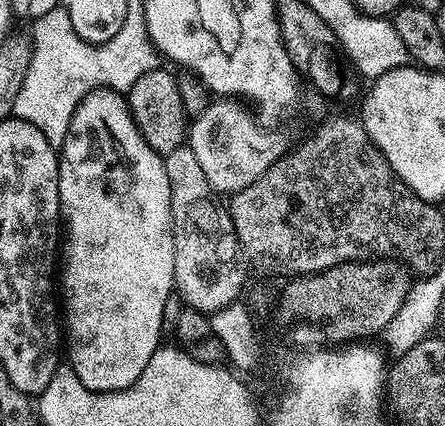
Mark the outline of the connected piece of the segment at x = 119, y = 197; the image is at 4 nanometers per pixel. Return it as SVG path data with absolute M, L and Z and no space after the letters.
M101 89L92 91L81 101L74 117L70 121L70 129L66 133L66 141L60 155L60 176L58 177L58 193L60 194L60 217L62 231L66 238L62 243L62 266L58 271L58 283L64 286L64 303L62 299L62 315L66 320L66 363L72 372L91 391L118 391L134 385L142 371L149 364L156 349L161 346L160 335L164 331L162 313L166 309L166 301L174 294L174 237L172 236L172 218L170 217L170 181L166 177L164 156L159 155L142 137L138 125L128 112L128 100L121 92Z

